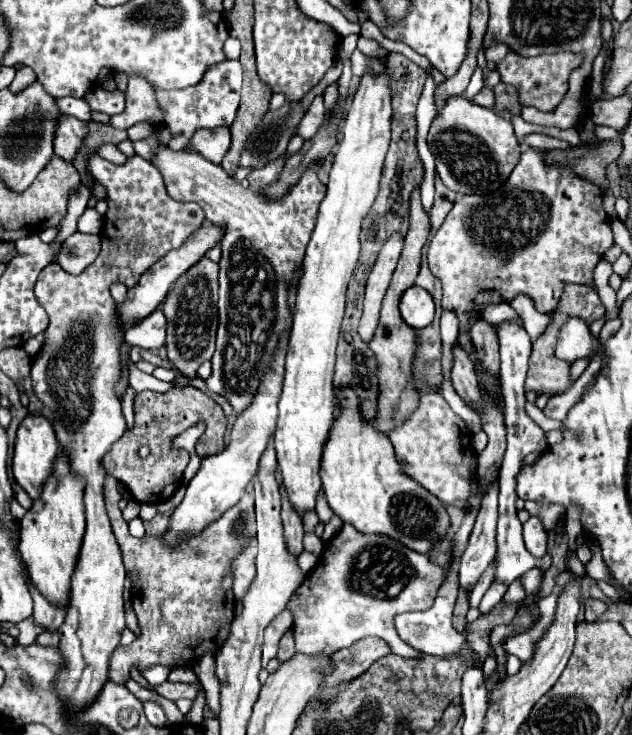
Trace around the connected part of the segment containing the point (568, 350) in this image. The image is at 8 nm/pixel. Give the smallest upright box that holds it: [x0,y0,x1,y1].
[554,318,600,364]

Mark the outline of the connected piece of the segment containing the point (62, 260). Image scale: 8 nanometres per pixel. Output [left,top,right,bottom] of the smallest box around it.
[56,232,100,274]

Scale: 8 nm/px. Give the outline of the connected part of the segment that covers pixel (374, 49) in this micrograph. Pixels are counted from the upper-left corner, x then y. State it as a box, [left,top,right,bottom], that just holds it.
[357,35,387,57]

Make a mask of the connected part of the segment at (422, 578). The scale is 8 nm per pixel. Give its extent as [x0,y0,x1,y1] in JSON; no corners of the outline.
[286,524,442,658]

